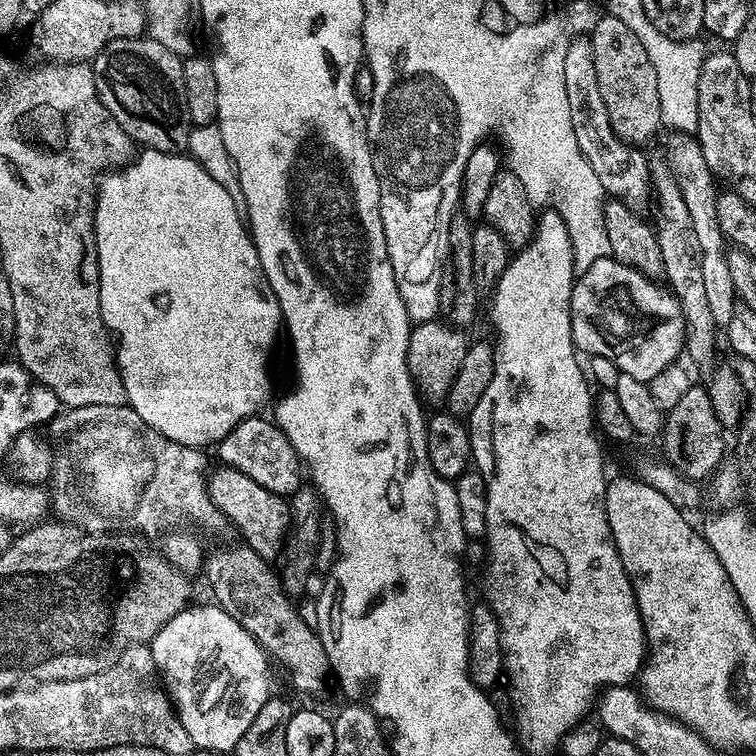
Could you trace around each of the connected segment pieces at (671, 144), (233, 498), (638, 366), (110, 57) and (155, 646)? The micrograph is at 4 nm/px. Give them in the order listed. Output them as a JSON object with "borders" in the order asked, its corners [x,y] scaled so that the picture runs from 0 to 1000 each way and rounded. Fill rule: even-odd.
{"borders":[[[[890,173],[884,185],[882,226],[894,237],[897,251],[902,257],[902,267],[907,267],[907,279],[918,294],[918,306],[923,313],[923,327],[929,329],[929,369],[934,378],[934,394],[939,413],[950,431],[960,431],[966,426],[966,415],[976,401],[971,369],[966,362],[960,319],[955,310],[955,299],[950,299],[950,239],[943,233],[939,220],[934,220],[934,209],[929,209],[929,193],[919,179],[909,175]]],[[[294,616],[288,619],[286,631],[279,631],[275,652],[280,655],[280,663],[292,679],[295,679],[298,687],[310,693],[316,701],[319,709],[323,712],[321,718],[327,724],[333,725],[344,734],[348,741],[356,743],[364,742],[376,730],[378,725],[378,716],[384,709],[384,700],[386,697],[386,673],[382,663],[377,657],[362,653],[357,648],[349,647],[347,643],[341,643],[341,638],[333,636],[332,632],[325,632],[325,627],[320,627],[315,622]]],[[[812,343],[792,344],[786,347],[786,352],[780,352],[780,357],[766,361],[761,366],[757,377],[757,393],[754,394],[754,426],[757,427],[757,450],[761,452],[763,462],[769,467],[778,466],[779,472],[795,471],[796,474],[807,474],[807,479],[812,479],[812,484],[819,492],[828,497],[837,497],[845,503],[860,505],[865,500],[865,495],[876,495],[876,489],[884,481],[896,480],[901,475],[902,467],[907,460],[905,448],[905,417],[899,409],[899,401],[896,399],[888,385],[880,384],[869,376],[866,370],[857,370],[849,362],[844,362],[844,357],[839,357],[827,349],[819,349]]],[[[200,50],[177,53],[147,53],[130,70],[119,89],[124,98],[127,118],[135,140],[146,146],[151,161],[175,184],[176,192],[202,201],[247,202],[255,161],[249,153],[246,140],[246,114],[243,112],[243,79],[233,74],[220,61]]],[[[286,799],[237,810],[198,848],[198,856],[218,914],[255,988],[308,993],[357,923],[354,868],[349,858]]]]}

